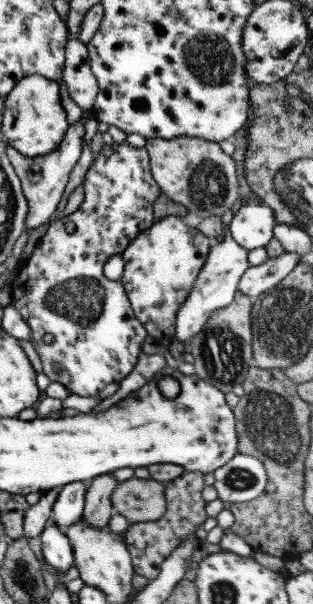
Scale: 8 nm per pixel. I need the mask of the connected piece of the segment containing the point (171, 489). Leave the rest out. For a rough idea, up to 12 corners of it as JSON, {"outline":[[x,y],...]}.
{"outline":[[204,473],[162,483],[165,514],[131,522],[124,542],[135,575],[163,561],[207,519]]}

